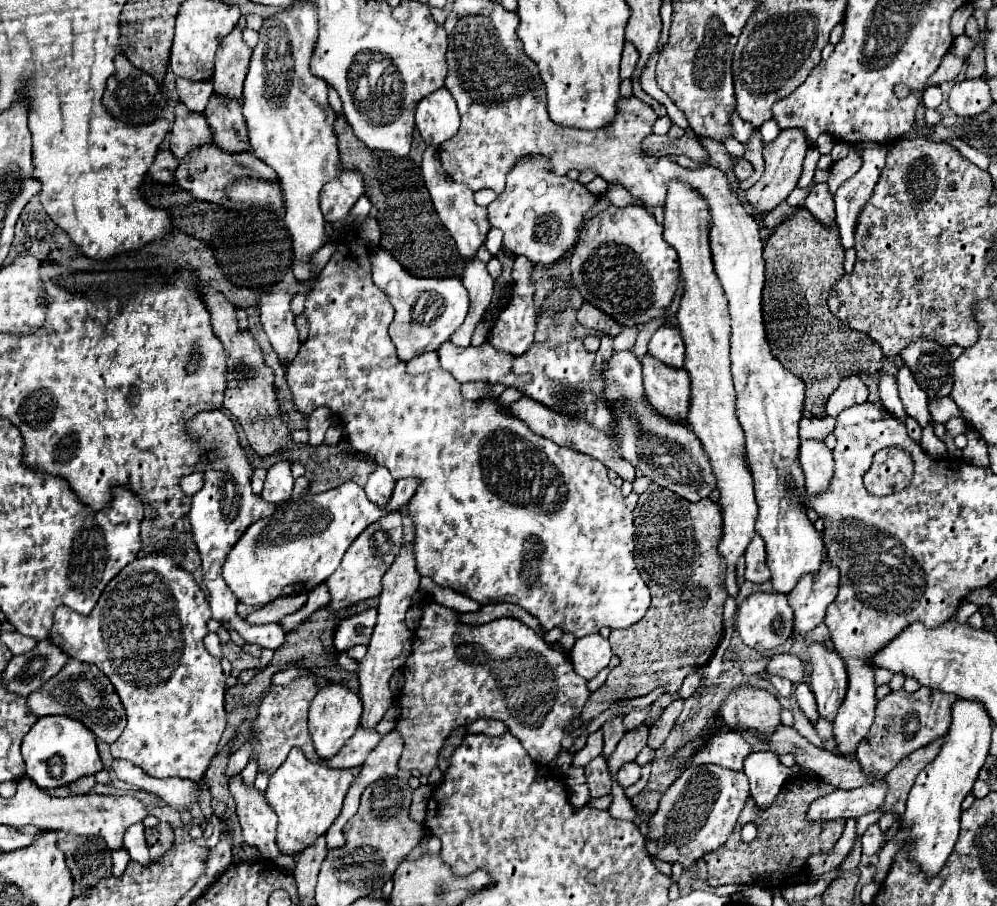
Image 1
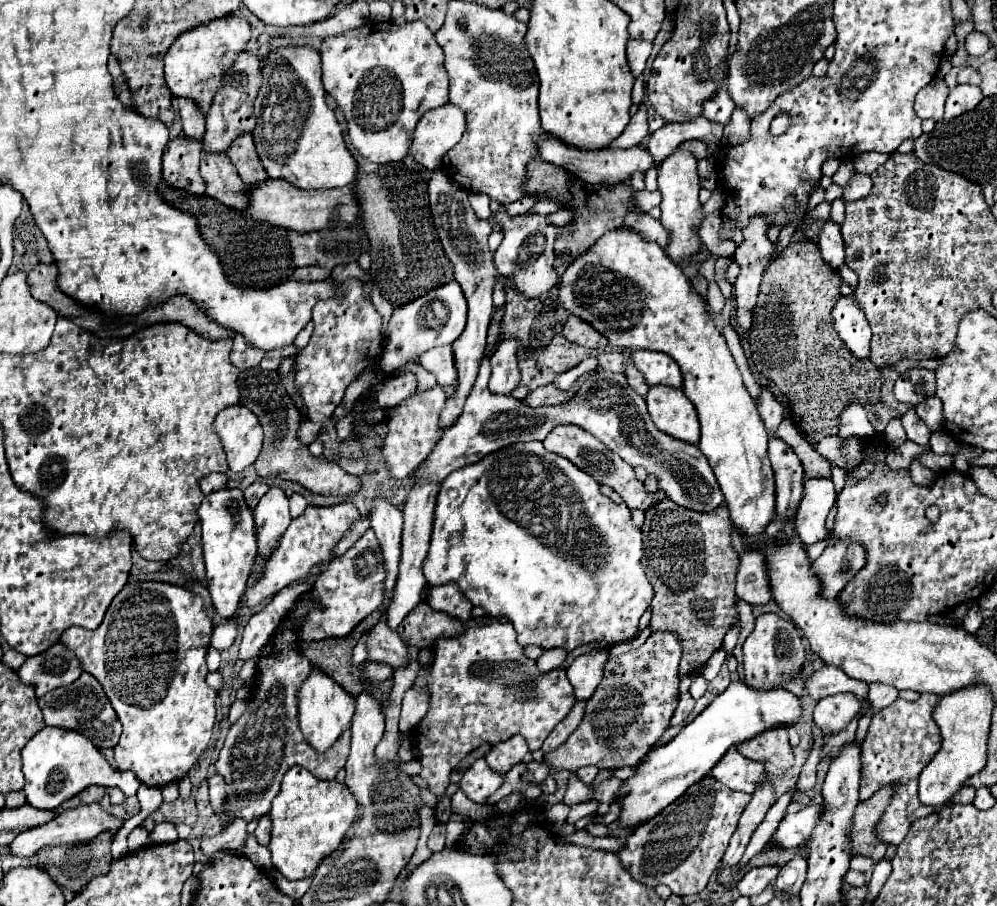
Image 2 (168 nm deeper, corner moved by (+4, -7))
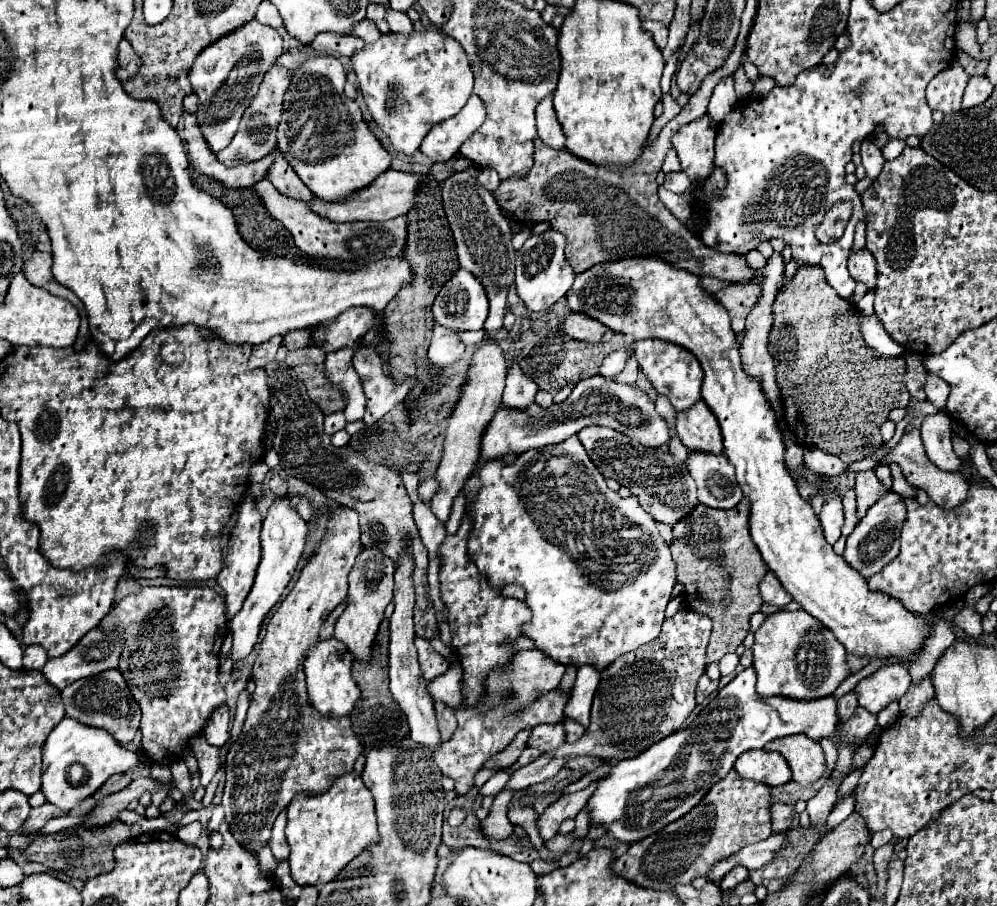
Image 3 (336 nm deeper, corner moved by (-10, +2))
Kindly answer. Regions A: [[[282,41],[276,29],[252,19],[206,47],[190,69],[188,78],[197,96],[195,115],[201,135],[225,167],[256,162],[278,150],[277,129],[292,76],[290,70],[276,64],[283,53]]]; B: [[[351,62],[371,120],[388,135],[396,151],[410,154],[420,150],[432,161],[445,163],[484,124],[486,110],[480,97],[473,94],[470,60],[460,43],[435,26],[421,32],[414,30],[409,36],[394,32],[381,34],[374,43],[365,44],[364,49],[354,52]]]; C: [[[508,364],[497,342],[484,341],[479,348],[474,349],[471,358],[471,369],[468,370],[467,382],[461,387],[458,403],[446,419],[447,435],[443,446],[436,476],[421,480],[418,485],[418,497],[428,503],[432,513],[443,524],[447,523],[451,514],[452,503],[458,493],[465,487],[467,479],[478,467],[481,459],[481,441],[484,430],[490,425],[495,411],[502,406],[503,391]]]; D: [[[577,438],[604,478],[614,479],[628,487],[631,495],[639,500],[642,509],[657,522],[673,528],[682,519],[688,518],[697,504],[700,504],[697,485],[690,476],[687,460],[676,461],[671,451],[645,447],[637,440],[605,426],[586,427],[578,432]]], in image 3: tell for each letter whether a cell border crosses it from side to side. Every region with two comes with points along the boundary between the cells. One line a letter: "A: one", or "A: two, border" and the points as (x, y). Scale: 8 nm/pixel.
A: two, border (275, 64), (263, 76), (257, 93), (243, 112), (233, 137), (217, 154)
B: two, border (472, 93), (460, 110), (438, 122), (423, 137), (418, 147), (419, 149)
C: two, border (435, 477), (439, 488), (429, 501), (429, 504)
D: one

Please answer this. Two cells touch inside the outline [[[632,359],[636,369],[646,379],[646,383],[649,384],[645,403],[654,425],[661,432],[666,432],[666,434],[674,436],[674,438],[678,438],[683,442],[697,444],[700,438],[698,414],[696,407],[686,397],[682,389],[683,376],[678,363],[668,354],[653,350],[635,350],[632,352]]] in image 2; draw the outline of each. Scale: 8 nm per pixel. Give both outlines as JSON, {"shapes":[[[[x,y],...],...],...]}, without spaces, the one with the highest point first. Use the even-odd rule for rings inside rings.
{"shapes":[[[[635,350],[632,352],[633,364],[646,379],[649,386],[662,384],[674,388],[682,387],[683,376],[678,363],[671,356],[653,350]]],[[[649,386],[645,403],[651,420],[661,432],[697,444],[700,438],[698,414],[682,387]]]]}

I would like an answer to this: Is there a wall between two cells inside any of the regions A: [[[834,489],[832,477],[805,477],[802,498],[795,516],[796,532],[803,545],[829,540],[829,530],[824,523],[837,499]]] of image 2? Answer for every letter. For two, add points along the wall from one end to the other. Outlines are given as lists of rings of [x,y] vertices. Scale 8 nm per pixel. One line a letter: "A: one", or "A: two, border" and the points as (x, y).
A: one

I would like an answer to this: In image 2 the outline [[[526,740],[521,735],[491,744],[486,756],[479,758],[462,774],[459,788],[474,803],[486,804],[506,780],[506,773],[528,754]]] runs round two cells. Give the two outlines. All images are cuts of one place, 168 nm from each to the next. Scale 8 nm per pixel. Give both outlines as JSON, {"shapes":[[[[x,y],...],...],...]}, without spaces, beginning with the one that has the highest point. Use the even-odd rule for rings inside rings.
{"shapes":[[[[514,735],[511,738],[491,744],[485,760],[489,762],[489,766],[497,769],[497,772],[508,773],[514,764],[524,760],[524,756],[528,752],[529,748],[527,748],[527,743],[523,736]]],[[[483,757],[474,761],[464,771],[459,788],[472,802],[486,804],[486,800],[500,789],[505,780],[506,773],[497,772]]]]}

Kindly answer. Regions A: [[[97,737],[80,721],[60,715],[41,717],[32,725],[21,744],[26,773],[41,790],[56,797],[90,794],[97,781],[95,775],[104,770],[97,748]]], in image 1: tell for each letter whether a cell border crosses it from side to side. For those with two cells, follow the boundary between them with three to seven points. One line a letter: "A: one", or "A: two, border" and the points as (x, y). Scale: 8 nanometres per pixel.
A: two, border (94, 775), (81, 776), (70, 783), (47, 790)

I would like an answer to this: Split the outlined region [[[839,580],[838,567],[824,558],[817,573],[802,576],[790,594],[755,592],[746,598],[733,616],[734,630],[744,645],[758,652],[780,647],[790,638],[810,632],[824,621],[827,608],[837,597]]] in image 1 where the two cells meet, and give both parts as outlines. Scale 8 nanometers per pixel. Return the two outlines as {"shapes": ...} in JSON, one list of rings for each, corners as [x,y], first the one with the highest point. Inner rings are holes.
{"shapes":[[[[824,558],[817,573],[802,576],[791,593],[787,594],[794,613],[796,635],[810,632],[824,621],[827,608],[837,597],[839,580],[838,567]]],[[[755,592],[737,608],[733,616],[733,626],[744,645],[758,652],[766,652],[784,645],[786,641],[796,636],[793,620],[794,613],[790,608],[787,594]]]]}

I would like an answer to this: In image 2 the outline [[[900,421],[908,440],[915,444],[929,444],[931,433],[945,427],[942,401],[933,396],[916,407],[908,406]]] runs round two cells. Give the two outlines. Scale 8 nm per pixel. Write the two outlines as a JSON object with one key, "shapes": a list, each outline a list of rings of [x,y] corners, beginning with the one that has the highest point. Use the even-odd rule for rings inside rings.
{"shapes":[[[[937,396],[923,400],[920,404],[917,404],[915,411],[921,420],[923,420],[923,423],[926,423],[926,427],[930,429],[931,433],[944,429],[943,404]]],[[[908,406],[905,410],[905,414],[900,417],[902,426],[906,432],[908,440],[915,444],[929,444],[931,431],[926,427],[926,423],[923,423],[920,416],[915,411],[915,407]]]]}

